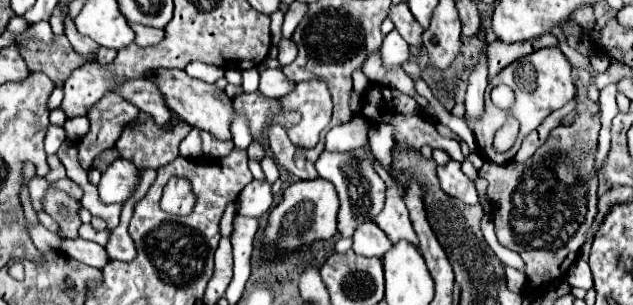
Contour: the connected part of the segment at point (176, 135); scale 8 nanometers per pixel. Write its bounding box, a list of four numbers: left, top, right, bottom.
[116,111,190,169]

